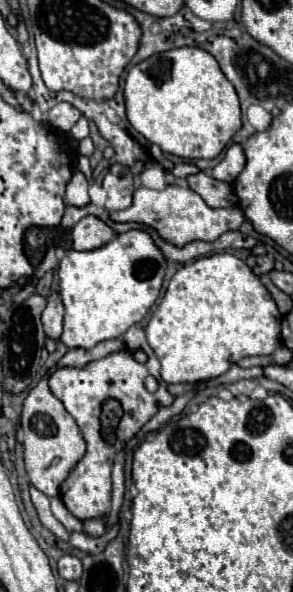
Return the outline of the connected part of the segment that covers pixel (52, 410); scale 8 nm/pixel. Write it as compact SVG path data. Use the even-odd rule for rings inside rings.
M45 374L35 388L31 388L21 410L21 430L25 448L25 470L31 484L47 496L57 496L61 482L85 454L85 442L73 416L65 410L63 402L49 390L49 374Z

